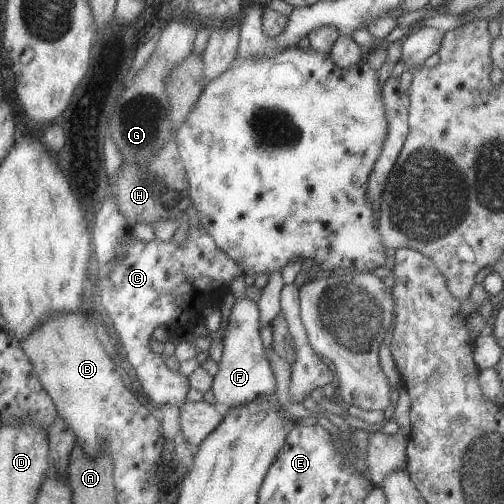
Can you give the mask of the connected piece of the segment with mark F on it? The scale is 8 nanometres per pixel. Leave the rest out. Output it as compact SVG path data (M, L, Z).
M247 297L237 298L232 304L230 315L221 338L222 354L218 371L212 378L211 390L218 404L225 408L243 406L257 396L269 396L275 392L275 378L271 366L265 359L262 340L259 334L259 309Z

